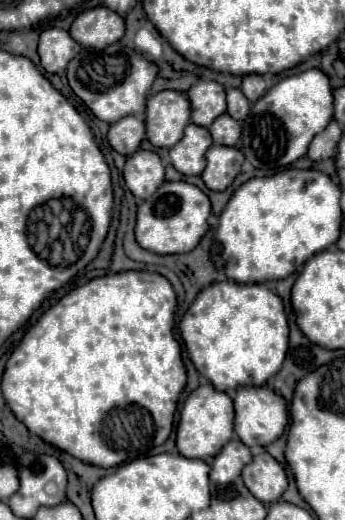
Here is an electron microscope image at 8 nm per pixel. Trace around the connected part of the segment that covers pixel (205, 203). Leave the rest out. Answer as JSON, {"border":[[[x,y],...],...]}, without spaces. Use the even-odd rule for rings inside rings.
{"border":[[[184,180],[164,182],[148,200],[138,206],[136,240],[144,250],[156,254],[182,254],[198,246],[202,236],[208,232],[208,216],[212,214],[210,198],[194,184]]]}

